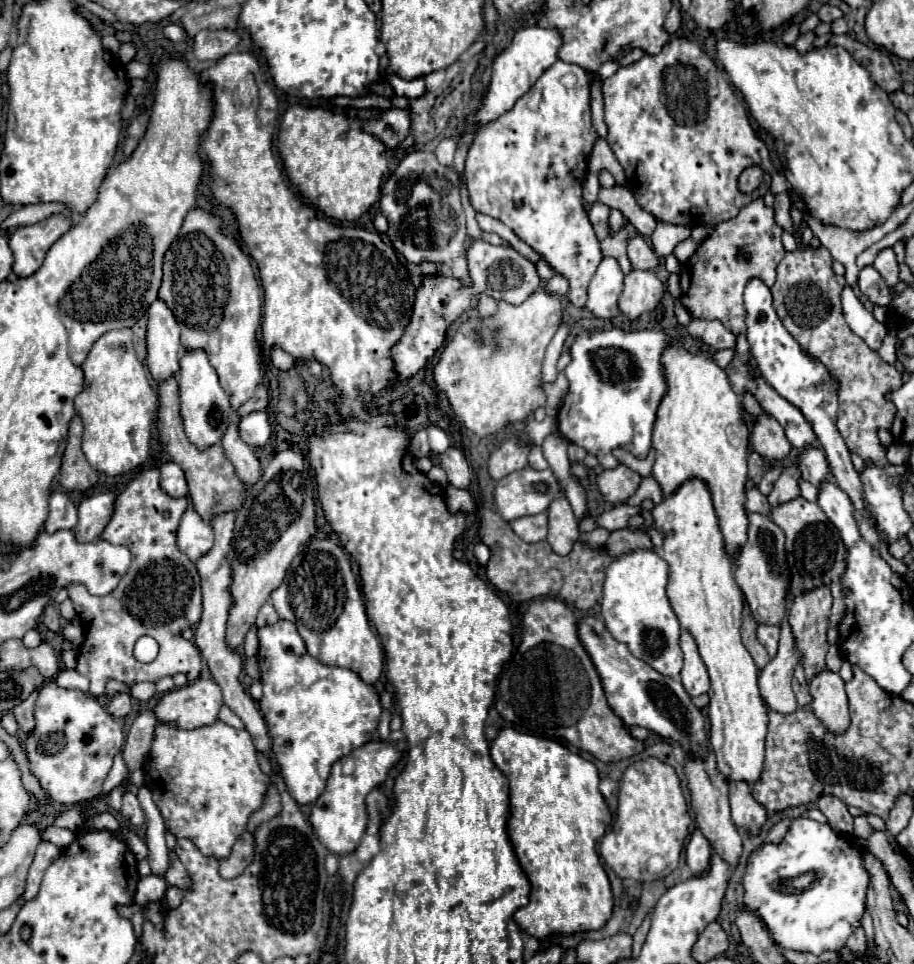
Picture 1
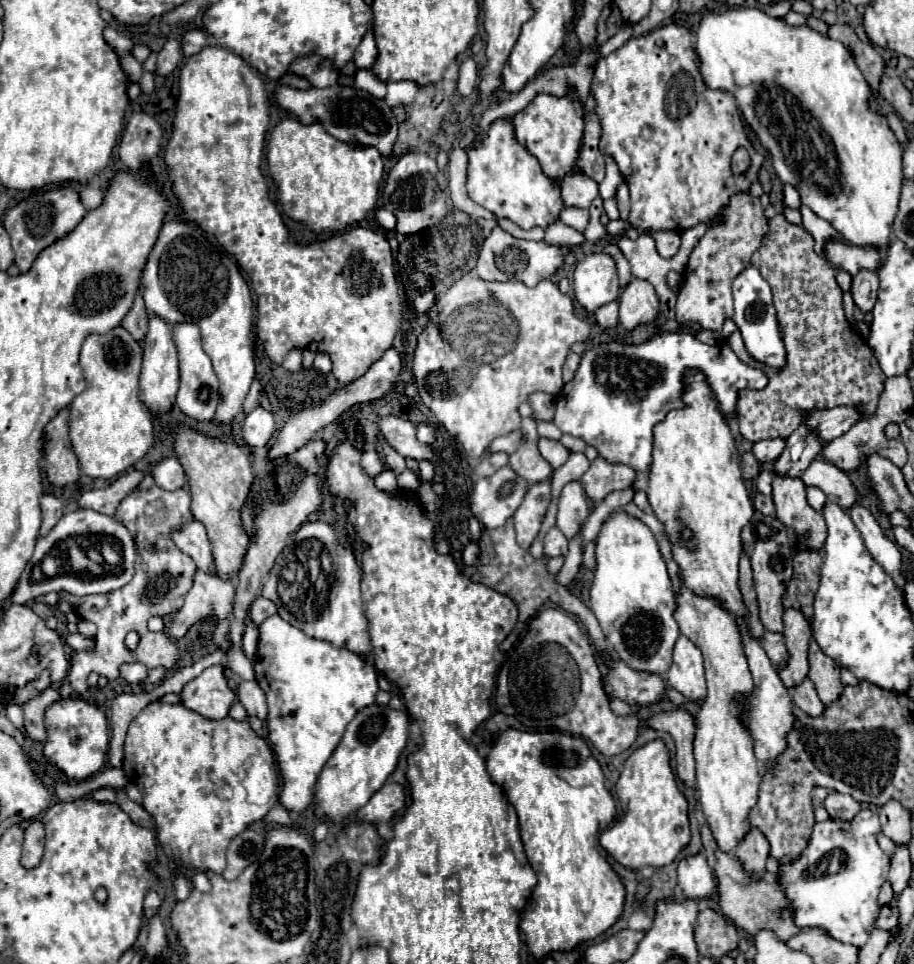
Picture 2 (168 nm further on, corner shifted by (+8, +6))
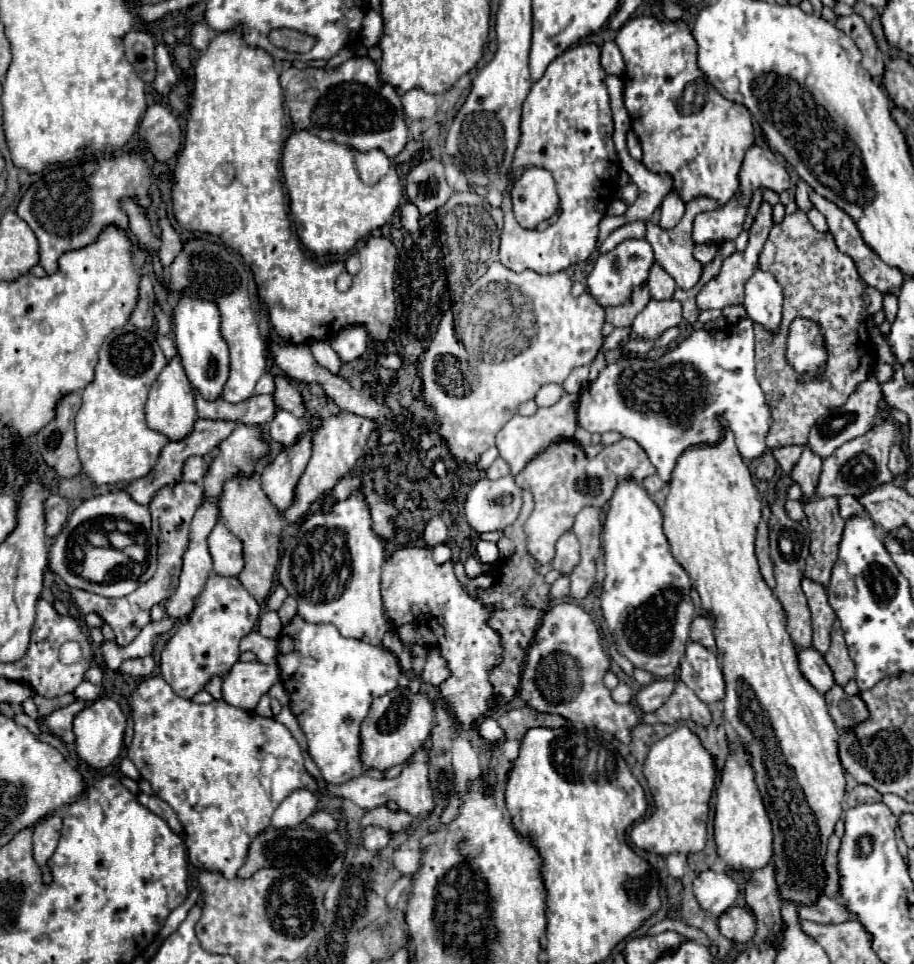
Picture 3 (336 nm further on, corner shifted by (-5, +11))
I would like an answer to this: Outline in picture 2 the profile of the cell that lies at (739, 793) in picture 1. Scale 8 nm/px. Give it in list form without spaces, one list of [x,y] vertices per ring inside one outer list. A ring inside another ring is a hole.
[[[751,828],[751,832],[733,850],[733,856],[745,872],[751,872],[755,878],[763,878],[765,862],[769,858],[769,842],[757,828]]]

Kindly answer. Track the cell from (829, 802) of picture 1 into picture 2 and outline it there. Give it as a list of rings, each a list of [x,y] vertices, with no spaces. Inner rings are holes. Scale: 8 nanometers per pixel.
[[[831,792],[823,806],[827,808],[831,818],[841,818],[841,820],[849,820],[861,810],[861,804],[857,800],[853,800],[847,794],[839,794],[839,792]]]

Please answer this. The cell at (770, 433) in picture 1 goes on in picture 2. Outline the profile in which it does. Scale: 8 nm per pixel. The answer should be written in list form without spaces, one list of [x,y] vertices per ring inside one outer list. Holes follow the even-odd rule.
[[[773,438],[773,440],[761,440],[757,444],[753,444],[753,454],[759,462],[767,462],[771,464],[773,460],[777,460],[781,456],[785,448],[785,440],[781,438]]]

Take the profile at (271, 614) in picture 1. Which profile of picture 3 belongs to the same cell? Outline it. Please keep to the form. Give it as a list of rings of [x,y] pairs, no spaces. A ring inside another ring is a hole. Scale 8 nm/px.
[[[286,597],[286,601],[282,603],[282,607],[278,609],[278,615],[280,615],[280,621],[282,625],[290,623],[290,619],[296,615],[296,601],[292,597]]]

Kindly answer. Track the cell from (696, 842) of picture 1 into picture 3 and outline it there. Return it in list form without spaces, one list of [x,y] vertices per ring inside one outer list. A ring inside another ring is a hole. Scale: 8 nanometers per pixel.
[[[708,869],[694,879],[694,895],[702,909],[708,909],[714,917],[718,917],[736,901],[738,885],[728,873]]]

